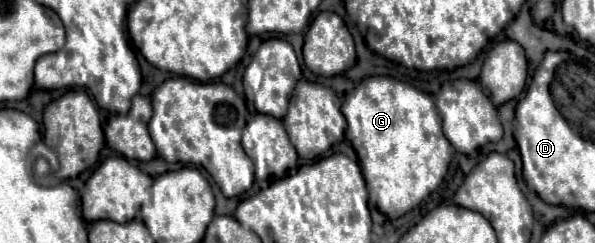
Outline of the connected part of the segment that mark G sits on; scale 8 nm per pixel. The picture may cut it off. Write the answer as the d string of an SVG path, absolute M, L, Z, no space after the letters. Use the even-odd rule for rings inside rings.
M370 76L346 96L342 114L348 122L346 138L356 151L370 200L372 204L376 200L382 214L397 219L440 186L452 158L452 144L442 134L442 122L430 94L390 76Z

